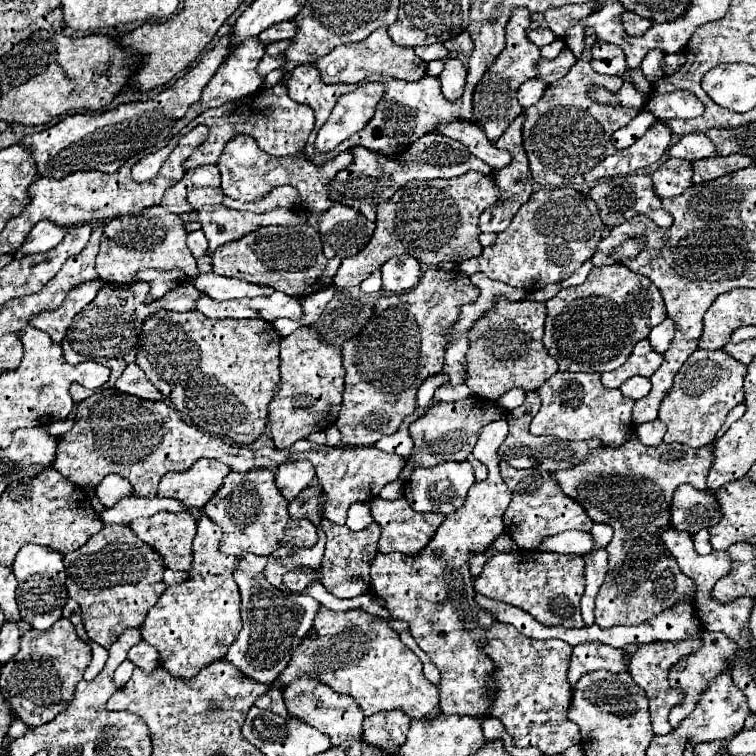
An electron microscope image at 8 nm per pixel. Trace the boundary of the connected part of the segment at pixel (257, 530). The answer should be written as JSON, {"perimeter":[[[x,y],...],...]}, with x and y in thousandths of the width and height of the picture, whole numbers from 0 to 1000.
{"perimeter":[[[335,620],[327,626],[306,623],[269,676],[295,700],[295,710],[290,716],[292,731],[311,737],[337,731],[353,737],[372,721],[414,724],[419,718],[419,697],[409,687],[385,687],[380,668],[380,660],[364,642],[361,623]]]}

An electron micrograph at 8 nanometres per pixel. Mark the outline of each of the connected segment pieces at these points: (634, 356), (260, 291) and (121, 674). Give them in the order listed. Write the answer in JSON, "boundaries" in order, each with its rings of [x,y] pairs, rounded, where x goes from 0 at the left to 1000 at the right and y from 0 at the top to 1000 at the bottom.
{"boundaries":[[[[856,448],[845,451],[837,462],[837,467],[832,470],[832,475],[827,478],[827,483],[821,483],[819,488],[813,491],[806,491],[806,493],[798,493],[795,496],[795,504],[800,512],[806,515],[816,515],[821,507],[827,507],[829,501],[840,499],[840,496],[851,496],[851,499],[861,499],[869,485],[874,483],[877,478],[877,470],[874,467],[866,467],[858,456]]],[[[282,358],[261,364],[255,380],[266,388],[279,390],[287,398],[311,396],[311,393],[340,393],[340,390],[358,390],[361,388],[361,380],[340,380],[340,377],[332,377],[324,372],[290,366]]],[[[168,872],[168,874],[163,874],[157,882],[155,882],[155,888],[152,888],[152,903],[155,906],[163,906],[163,903],[168,903],[171,898],[173,898],[173,890],[176,890],[176,877]]]]}

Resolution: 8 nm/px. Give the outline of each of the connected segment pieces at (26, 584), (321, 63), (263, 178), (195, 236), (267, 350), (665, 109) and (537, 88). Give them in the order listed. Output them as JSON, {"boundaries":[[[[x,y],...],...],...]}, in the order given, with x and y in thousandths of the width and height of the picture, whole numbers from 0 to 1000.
{"boundaries":[[[[33,721],[17,745],[17,758],[22,763],[22,798],[30,821],[41,829],[62,835],[75,819],[81,819],[83,798],[89,795],[86,779],[86,747],[81,731],[57,721]]],[[[509,36],[496,38],[485,52],[480,52],[475,57],[443,62],[443,67],[425,75],[414,86],[422,91],[427,110],[478,110],[480,104],[485,104],[493,97],[507,97],[507,99],[517,99],[525,104],[536,104],[536,107],[552,107],[562,99],[562,89],[565,89],[565,83],[560,78],[554,78],[546,65],[522,60]]],[[[313,179],[308,187],[300,189],[292,210],[290,210],[290,224],[292,224],[292,250],[300,261],[308,261],[313,266],[343,266],[348,258],[361,253],[366,245],[385,245],[396,253],[401,271],[414,279],[414,282],[427,282],[433,279],[440,266],[433,258],[430,242],[433,237],[443,234],[446,226],[462,221],[467,213],[467,205],[462,200],[448,202],[443,210],[433,213],[430,218],[414,218],[403,205],[382,205],[382,208],[358,208],[348,202],[340,192],[337,184],[329,179]]],[[[255,306],[247,311],[247,327],[255,335],[255,340],[266,340],[269,335],[274,335],[274,316],[269,311],[269,306]]],[[[213,411],[205,419],[197,419],[189,427],[189,440],[187,440],[187,451],[184,451],[184,470],[181,470],[181,483],[192,491],[194,501],[218,522],[218,528],[226,530],[226,536],[239,544],[242,549],[247,549],[255,562],[261,565],[271,565],[274,573],[292,578],[295,583],[303,586],[313,586],[313,589],[332,589],[337,586],[345,573],[351,570],[353,562],[353,536],[361,528],[364,520],[364,509],[369,507],[369,440],[364,440],[364,433],[351,425],[351,422],[276,422],[269,419],[263,411],[253,411],[253,414],[226,414],[226,411]]],[[[890,120],[880,126],[864,123],[856,131],[856,144],[869,157],[914,157],[930,149],[930,136],[911,120]]],[[[700,104],[700,107],[694,107],[694,110],[687,115],[687,120],[684,120],[687,136],[689,136],[694,144],[702,142],[702,139],[708,139],[708,136],[716,131],[721,115],[724,115],[724,112],[721,112],[716,104]]]]}

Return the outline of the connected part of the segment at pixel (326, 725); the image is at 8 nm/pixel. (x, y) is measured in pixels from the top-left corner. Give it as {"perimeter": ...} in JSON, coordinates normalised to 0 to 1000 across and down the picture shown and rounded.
{"perimeter":[[[401,893],[396,898],[388,898],[385,906],[374,909],[374,922],[377,922],[382,946],[409,956],[411,962],[433,972],[438,978],[438,985],[451,985],[459,978],[478,975],[480,943],[478,943],[478,935],[470,930],[470,925],[464,925],[462,919],[448,919],[430,903],[422,903],[419,898]]]}

